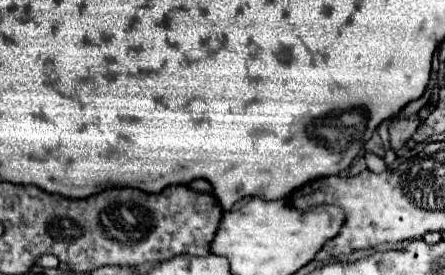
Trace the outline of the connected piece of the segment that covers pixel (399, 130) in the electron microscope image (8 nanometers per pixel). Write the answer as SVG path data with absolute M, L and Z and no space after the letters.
M418 115L400 119L400 121L392 121L390 123L390 145L392 145L392 149L398 151L414 135L416 127L418 127Z

